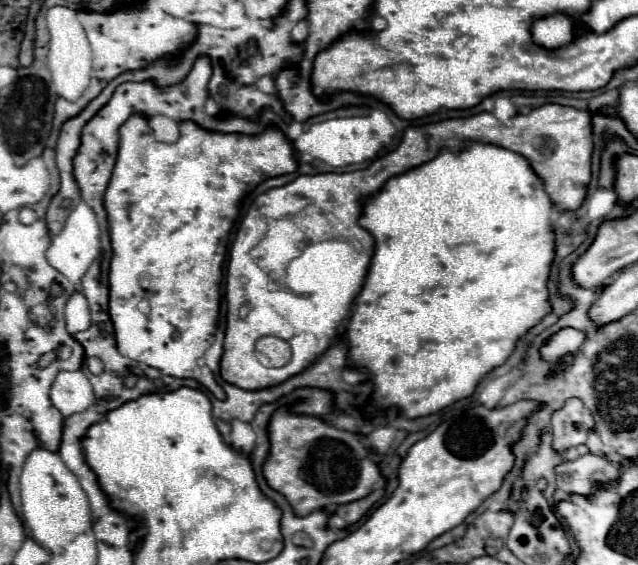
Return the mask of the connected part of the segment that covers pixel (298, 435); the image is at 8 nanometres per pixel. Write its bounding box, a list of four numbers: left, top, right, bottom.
[263,408,381,516]

